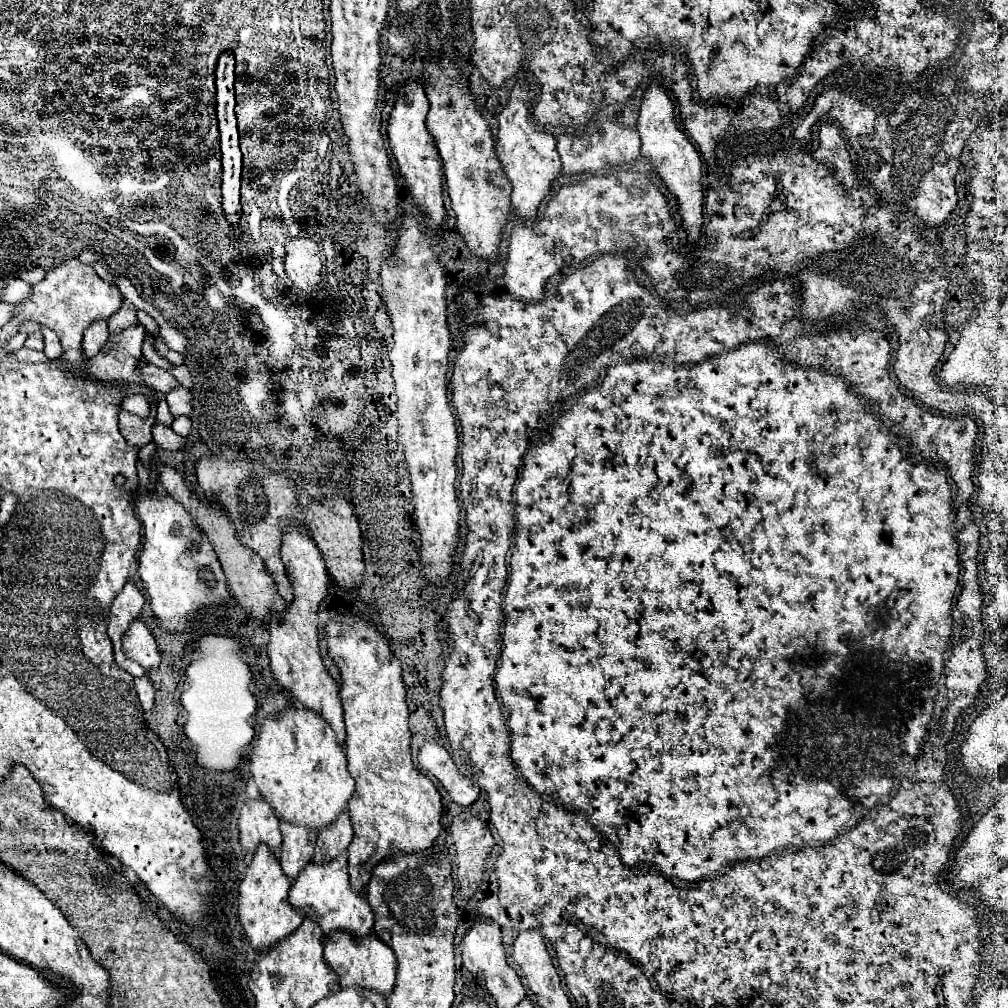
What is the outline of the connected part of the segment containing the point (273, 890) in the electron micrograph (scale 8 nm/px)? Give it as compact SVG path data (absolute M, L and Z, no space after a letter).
M260 844L246 870L244 880L238 886L238 916L244 934L256 952L266 952L268 948L272 948L272 944L278 944L282 938L290 936L302 924L304 914L290 906L288 890L290 880L284 876L280 862L264 844Z

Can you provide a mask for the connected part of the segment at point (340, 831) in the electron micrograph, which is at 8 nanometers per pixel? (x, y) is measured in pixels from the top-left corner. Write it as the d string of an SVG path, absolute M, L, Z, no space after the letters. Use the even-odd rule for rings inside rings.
M342 812L334 824L330 824L326 830L320 832L320 836L316 840L316 852L314 852L312 862L314 864L326 864L334 856L346 854L346 850L352 842L352 834L354 832L352 832L348 812Z

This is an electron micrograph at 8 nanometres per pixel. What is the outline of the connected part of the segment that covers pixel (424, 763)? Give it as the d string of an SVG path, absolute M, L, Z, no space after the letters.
M426 742L420 748L418 764L422 770L428 770L434 778L438 778L438 782L450 794L452 802L456 802L458 806L468 808L476 802L480 788L458 772L456 764L452 762L452 758L444 750L444 746L440 746L436 742Z

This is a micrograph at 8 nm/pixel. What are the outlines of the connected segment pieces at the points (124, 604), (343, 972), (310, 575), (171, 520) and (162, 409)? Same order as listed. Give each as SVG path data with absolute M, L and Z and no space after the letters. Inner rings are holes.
M128 582L113 601L108 620L107 633L112 644L114 644L116 664L120 668L124 668L126 672L130 672L132 676L140 674L140 666L134 660L124 656L121 636L129 628L129 625L139 617L143 605L144 597L142 592L132 582Z
M334 932L324 938L324 960L336 972L340 986L372 988L380 994L390 994L396 982L396 956L388 944L384 944L376 934L366 938L354 938L344 932Z
M290 526L284 530L282 538L282 562L286 566L286 574L294 588L294 602L286 606L284 612L274 614L268 622L270 628L270 642L268 642L268 656L270 656L270 670L274 680L308 710L322 716L332 730L336 732L336 740L344 746L346 730L344 730L344 712L342 702L338 696L338 684L328 674L322 658L320 658L320 640L318 640L318 608L322 600L328 596L330 576L322 558L322 552L310 540L304 528Z
M146 492L146 494L138 496L138 500L136 500L136 514L144 528L144 542L142 542L142 550L140 550L140 558L138 558L138 562L140 562L138 572L146 586L146 594L150 596L150 608L154 612L154 618L160 620L160 626L166 632L174 634L174 632L192 630L192 622L194 622L196 614L206 606L226 606L226 608L232 606L232 600L230 600L232 596L230 596L222 566L218 562L218 556L216 556L212 544L206 540L206 536L192 522L192 516L184 510L184 506L180 506L168 494L160 496L160 494Z
M160 400L160 402L158 402L158 410L156 410L156 422L170 426L172 420L174 420L174 418L172 418L172 414L170 414L170 410L168 410L168 404L166 404L164 400Z

